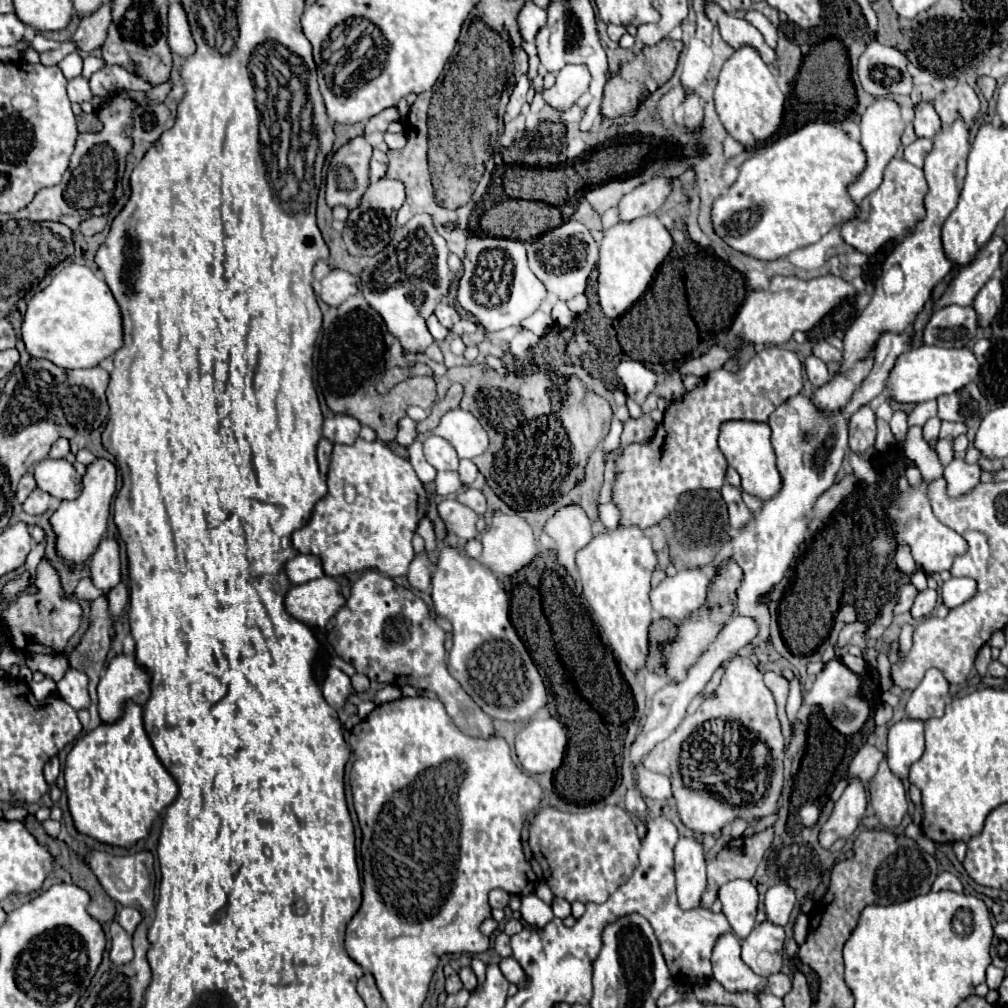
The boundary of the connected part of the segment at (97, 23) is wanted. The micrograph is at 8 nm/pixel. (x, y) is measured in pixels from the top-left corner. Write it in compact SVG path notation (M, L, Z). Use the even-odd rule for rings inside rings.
M102 6L94 14L82 18L82 22L74 34L76 48L82 52L88 52L88 54L98 50L106 40L106 30L108 30L110 22L112 22L110 6Z

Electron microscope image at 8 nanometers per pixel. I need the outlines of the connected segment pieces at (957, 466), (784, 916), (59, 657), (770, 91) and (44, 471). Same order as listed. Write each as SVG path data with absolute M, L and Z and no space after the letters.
M954 458L944 468L948 496L958 498L958 496L972 492L972 488L980 482L980 474L982 474L982 470L978 464L966 464L962 458Z
M786 884L772 886L764 896L766 916L772 924L778 924L778 926L786 926L790 922L794 904L796 904L796 894Z
M34 654L26 658L26 664L32 672L42 672L44 676L54 678L56 682L68 670L68 660L64 654Z
M750 46L734 50L734 54L726 60L714 90L714 102L724 128L744 148L752 148L754 144L770 138L782 122L784 94L780 92L770 68Z
M44 458L34 468L34 478L40 490L58 500L74 500L82 492L82 476L66 460Z

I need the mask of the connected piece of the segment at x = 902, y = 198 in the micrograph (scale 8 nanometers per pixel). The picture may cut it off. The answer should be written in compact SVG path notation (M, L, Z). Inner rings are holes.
M892 158L890 164L886 166L882 186L864 198L864 202L858 208L858 214L852 220L842 224L842 238L858 252L872 256L888 240L898 240L908 236L914 230L916 222L924 218L922 200L926 190L928 184L920 168L908 164L906 160Z

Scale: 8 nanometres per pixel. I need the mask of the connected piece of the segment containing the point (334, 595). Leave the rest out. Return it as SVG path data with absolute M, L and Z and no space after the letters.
M322 576L300 586L292 586L286 594L286 610L306 626L324 628L328 620L344 606L344 596L334 578Z

